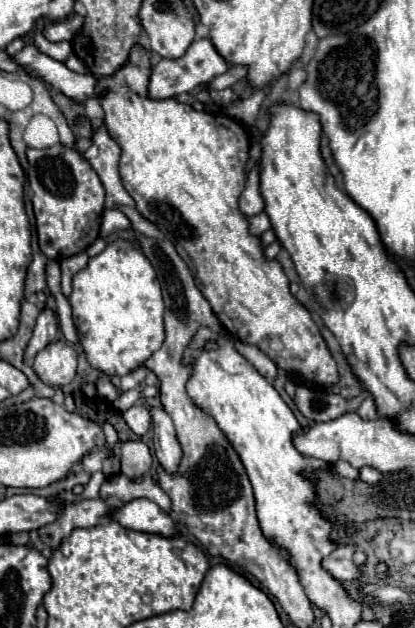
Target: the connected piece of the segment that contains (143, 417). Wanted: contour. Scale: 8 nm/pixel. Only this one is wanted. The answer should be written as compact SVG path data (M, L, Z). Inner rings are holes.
M134 405L130 407L128 411L124 411L124 421L128 423L128 427L138 435L142 437L144 433L148 433L150 429L150 423L152 423L152 417L150 417L150 411L142 405Z

